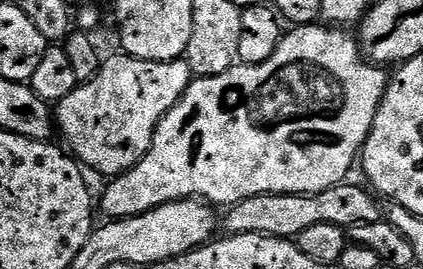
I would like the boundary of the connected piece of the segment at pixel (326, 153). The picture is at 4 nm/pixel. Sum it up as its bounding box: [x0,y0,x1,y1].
[100,22,388,220]

